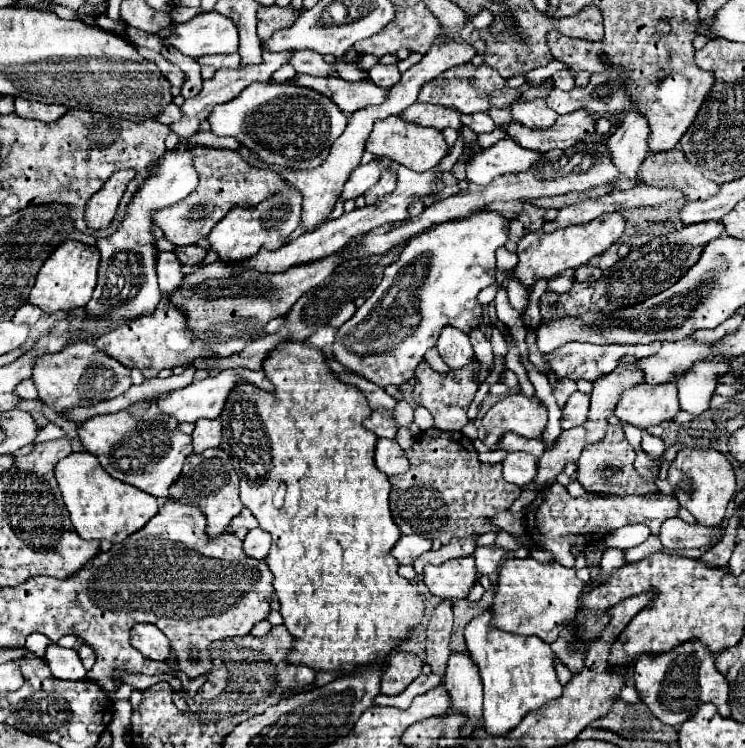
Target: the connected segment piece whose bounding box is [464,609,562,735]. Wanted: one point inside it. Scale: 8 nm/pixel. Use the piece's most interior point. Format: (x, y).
(517, 671)

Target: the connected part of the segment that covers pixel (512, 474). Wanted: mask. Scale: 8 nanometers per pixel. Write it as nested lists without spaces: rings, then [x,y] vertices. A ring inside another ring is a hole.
[[[508,453],[502,465],[504,479],[518,487],[526,487],[536,477],[536,459],[528,453]]]

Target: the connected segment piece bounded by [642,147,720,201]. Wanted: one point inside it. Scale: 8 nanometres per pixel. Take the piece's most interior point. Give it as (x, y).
(667, 169)

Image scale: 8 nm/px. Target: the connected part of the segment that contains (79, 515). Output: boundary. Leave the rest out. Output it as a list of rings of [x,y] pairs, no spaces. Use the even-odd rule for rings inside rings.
[[[86,451],[70,453],[62,461],[58,461],[54,477],[58,481],[66,509],[70,513],[70,521],[82,539],[96,539],[96,541],[106,539],[112,543],[124,541],[134,531],[142,529],[160,509],[158,499],[106,473],[106,469],[102,469],[94,453]]]

